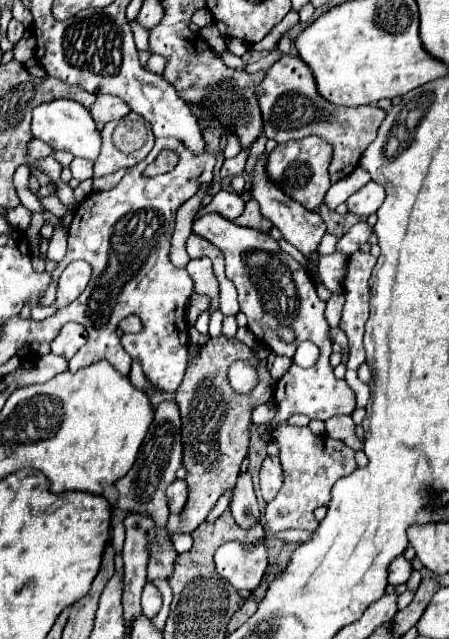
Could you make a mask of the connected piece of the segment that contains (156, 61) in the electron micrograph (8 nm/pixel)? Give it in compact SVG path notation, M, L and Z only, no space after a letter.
M151 54L145 68L151 72L162 74L165 69L166 62L166 59L161 55Z

